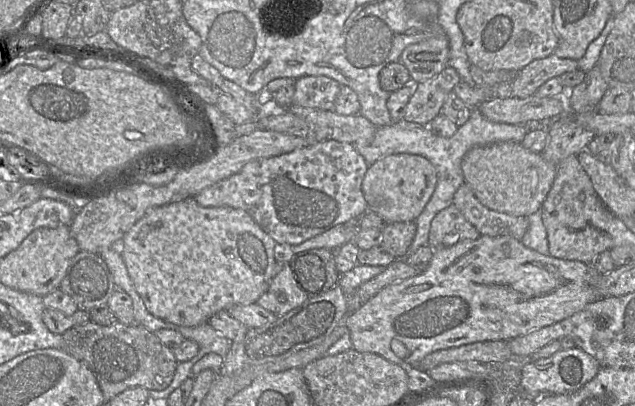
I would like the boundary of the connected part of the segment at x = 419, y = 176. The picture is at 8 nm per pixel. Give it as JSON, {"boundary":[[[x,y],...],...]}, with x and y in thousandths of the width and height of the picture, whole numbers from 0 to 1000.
{"boundary":[[[646,377],[611,382],[583,406],[570,446],[578,520],[589,522],[611,549],[654,544],[677,493],[688,456],[688,421],[668,384]]]}

